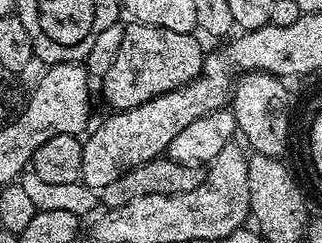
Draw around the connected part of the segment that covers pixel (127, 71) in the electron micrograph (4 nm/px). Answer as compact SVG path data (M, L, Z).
M144 23L127 24L124 28L124 39L120 42L120 51L112 67L108 67L108 75L100 78L102 97L114 111L140 107L140 103L148 103L173 89L181 89L190 84L195 77L202 73L204 48L197 41L194 33L181 33L180 31L164 31L164 27L144 27Z

